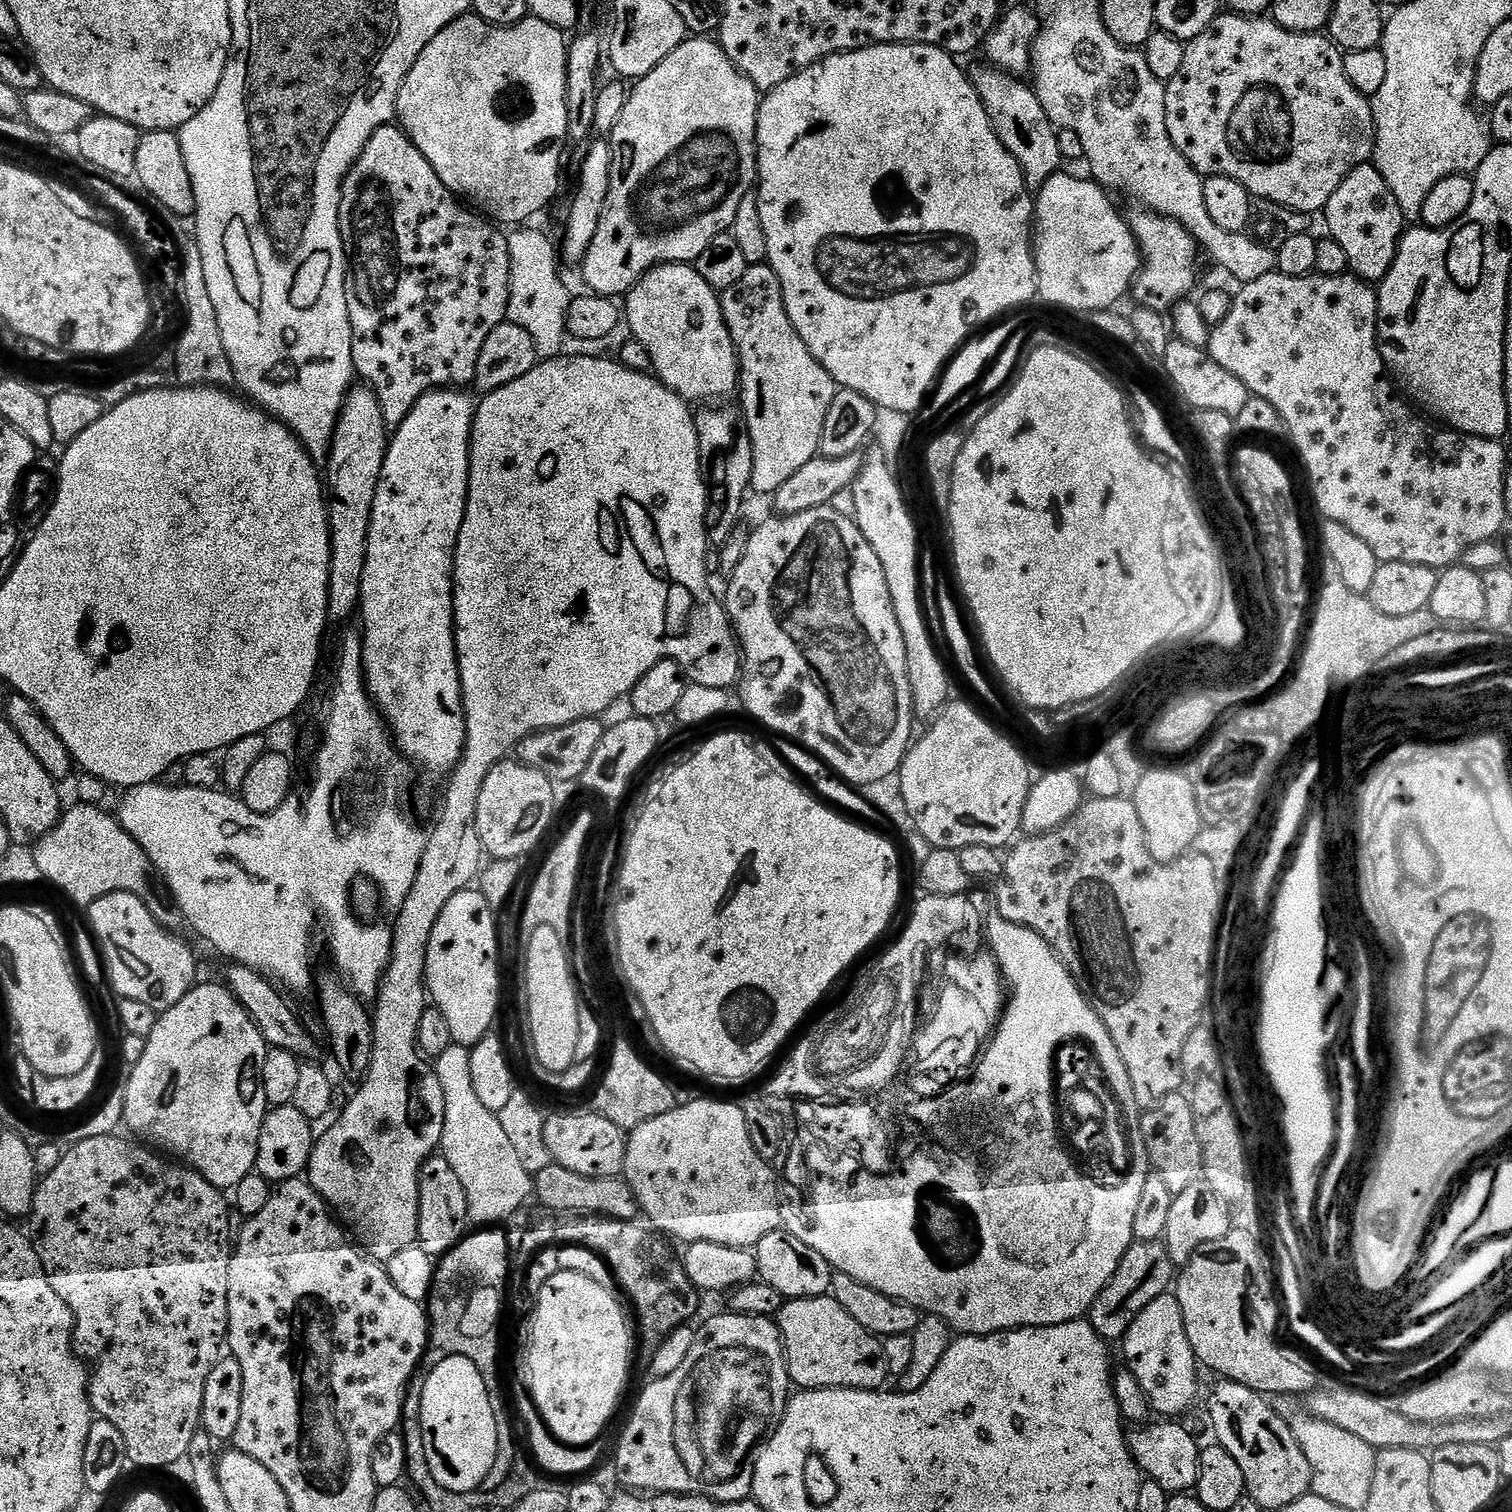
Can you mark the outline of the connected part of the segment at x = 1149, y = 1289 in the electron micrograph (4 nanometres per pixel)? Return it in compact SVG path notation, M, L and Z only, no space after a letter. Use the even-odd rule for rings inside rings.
M1163 1240L1135 1241L1126 1250L1114 1278L1110 1278L1102 1294L1098 1294L1086 1319L1103 1340L1123 1341L1130 1330L1130 1322L1134 1322L1134 1318L1138 1318L1138 1314L1142 1314L1142 1310L1146 1310L1146 1306L1154 1302L1154 1298L1165 1295L1173 1284L1174 1265Z

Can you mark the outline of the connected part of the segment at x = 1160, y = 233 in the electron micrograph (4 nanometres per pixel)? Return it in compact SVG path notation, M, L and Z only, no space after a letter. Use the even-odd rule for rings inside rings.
M1136 206L1132 213L1127 213L1126 219L1140 246L1142 257L1140 275L1130 289L1131 299L1136 299L1137 305L1167 313L1185 298L1192 296L1192 287L1196 284L1196 259L1202 256L1202 249L1186 230L1186 226L1174 218L1166 218L1146 207Z

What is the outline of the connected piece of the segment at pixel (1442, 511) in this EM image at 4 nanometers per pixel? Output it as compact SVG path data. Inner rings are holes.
M1279 270L1266 274L1266 278L1258 278L1258 282L1243 285L1232 298L1230 314L1216 328L1211 329L1206 347L1208 357L1222 370L1230 370L1238 382L1247 386L1252 396L1262 398L1282 414L1282 422L1288 427L1287 435L1292 436L1292 444L1308 471L1308 480L1312 483L1312 496L1320 507L1324 520L1342 522L1346 530L1358 534L1362 542L1367 542L1370 550L1374 550L1381 564L1386 562L1410 562L1418 566L1430 566L1437 570L1451 568L1461 559L1470 547L1495 540L1500 536L1504 523L1509 523L1506 514L1506 478L1510 474L1508 468L1508 452L1499 440L1467 436L1447 426L1441 427L1440 436L1428 429L1427 419L1419 420L1402 401L1396 397L1397 389L1391 379L1384 380L1386 369L1384 359L1380 357L1376 341L1376 298L1377 289L1371 283L1365 282L1359 276L1345 274L1342 276L1287 276Z

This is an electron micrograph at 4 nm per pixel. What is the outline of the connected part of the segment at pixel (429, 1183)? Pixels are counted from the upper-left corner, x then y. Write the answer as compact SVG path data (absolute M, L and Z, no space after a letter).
M433 1154L429 1156L420 1171L420 1213L418 1214L420 1248L426 1250L426 1254L430 1254L434 1258L441 1258L464 1239L469 1228L468 1203L466 1202L466 1190L462 1190L462 1181L458 1178L458 1174L454 1174L450 1162L446 1162L444 1155Z

